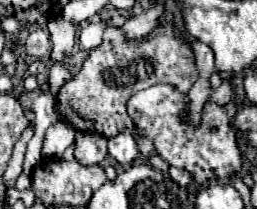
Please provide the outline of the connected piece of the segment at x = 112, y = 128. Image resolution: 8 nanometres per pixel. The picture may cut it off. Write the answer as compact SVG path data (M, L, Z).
M168 19L168 29L160 25L142 39L126 39L122 27L106 25L102 45L88 53L80 73L66 81L58 91L56 111L64 121L68 121L70 115L70 123L76 131L96 131L104 137L114 137L132 127L126 113L126 101L134 93L156 83L170 83L182 93L188 93L196 79L198 71L194 67L190 43L172 19Z

